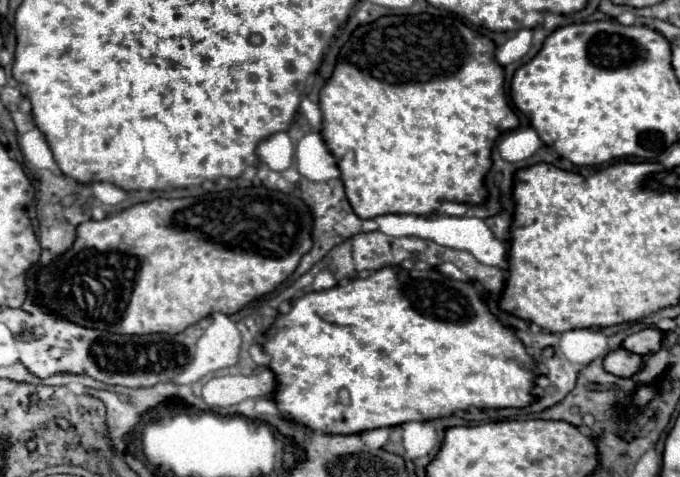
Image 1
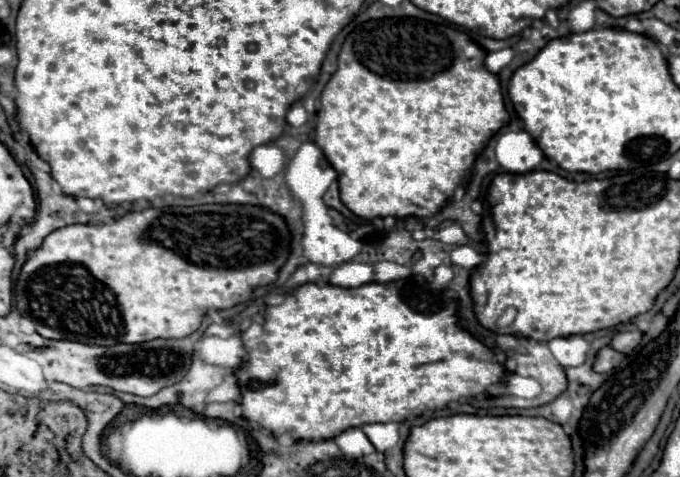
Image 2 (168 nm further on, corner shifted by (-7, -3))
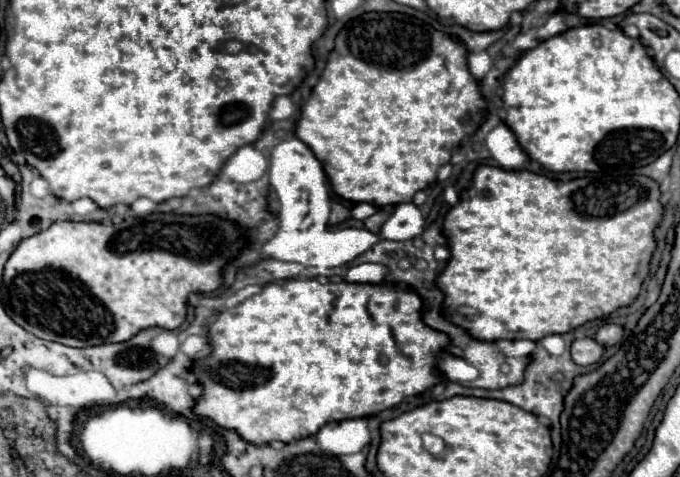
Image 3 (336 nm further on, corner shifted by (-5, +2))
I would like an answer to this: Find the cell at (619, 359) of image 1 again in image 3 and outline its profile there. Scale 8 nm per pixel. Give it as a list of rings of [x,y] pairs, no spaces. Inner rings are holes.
[[[581,338],[581,340],[575,340],[573,346],[571,346],[571,356],[577,364],[581,366],[591,366],[591,364],[597,364],[603,356],[605,348],[595,342],[593,338]]]

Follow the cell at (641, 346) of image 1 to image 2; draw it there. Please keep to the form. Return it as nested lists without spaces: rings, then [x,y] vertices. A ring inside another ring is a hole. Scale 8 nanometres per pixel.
[[[625,331],[625,333],[617,333],[611,339],[609,347],[613,347],[615,351],[627,355],[627,353],[631,353],[637,347],[639,341],[641,341],[641,331]]]

